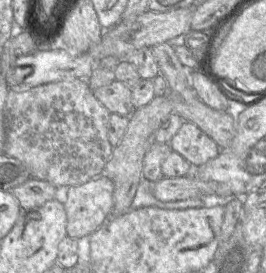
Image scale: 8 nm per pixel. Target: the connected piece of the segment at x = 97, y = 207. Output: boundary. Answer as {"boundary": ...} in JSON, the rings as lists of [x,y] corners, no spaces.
{"boundary":[[[105,174],[63,190],[60,201],[67,216],[67,236],[80,239],[100,228],[113,213],[114,184]]]}

